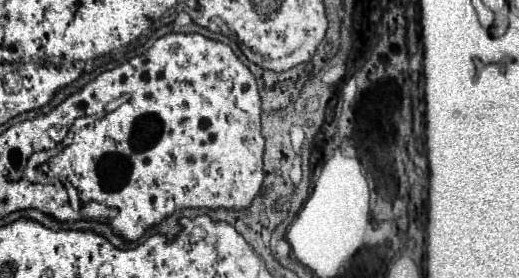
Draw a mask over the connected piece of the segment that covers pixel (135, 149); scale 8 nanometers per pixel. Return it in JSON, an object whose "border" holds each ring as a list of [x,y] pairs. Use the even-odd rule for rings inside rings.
{"border":[[[166,34],[162,38],[158,38],[152,48],[132,60],[128,60],[126,64],[114,68],[114,70],[106,70],[102,74],[98,74],[92,82],[86,84],[86,116],[96,118],[94,124],[90,126],[82,126],[78,128],[78,132],[72,138],[70,146],[64,146],[60,154],[52,156],[46,164],[38,166],[38,172],[46,174],[46,176],[56,176],[60,180],[66,180],[66,174],[62,172],[86,172],[86,154],[92,154],[92,172],[98,172],[96,176],[100,176],[100,180],[106,180],[106,188],[114,188],[114,196],[122,196],[122,210],[114,216],[112,226],[114,232],[124,236],[126,240],[138,240],[144,230],[148,226],[154,226],[158,222],[162,222],[166,216],[170,216],[172,212],[192,206],[192,208],[232,208],[232,210],[240,210],[240,208],[248,208],[250,202],[254,200],[254,196],[260,194],[262,188],[262,154],[264,154],[264,138],[260,134],[260,94],[258,94],[258,86],[254,80],[254,74],[240,62],[240,58],[232,52],[232,48],[228,44],[204,38],[202,34]],[[128,94],[130,100],[124,102],[120,108],[112,110],[112,112],[104,112],[104,108],[120,98]]]}

